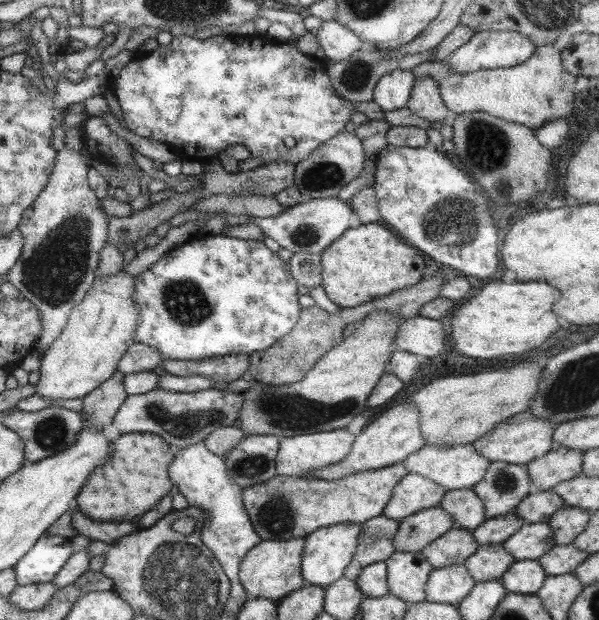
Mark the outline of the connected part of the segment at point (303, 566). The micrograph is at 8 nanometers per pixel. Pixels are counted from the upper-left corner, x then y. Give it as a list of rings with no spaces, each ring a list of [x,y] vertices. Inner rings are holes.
[[[344,523],[320,527],[307,534],[300,558],[300,575],[304,582],[318,585],[323,589],[330,583],[342,578],[346,565],[350,562],[354,548],[356,548],[356,536],[360,532],[360,523]]]

